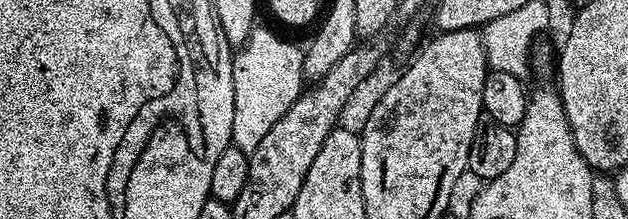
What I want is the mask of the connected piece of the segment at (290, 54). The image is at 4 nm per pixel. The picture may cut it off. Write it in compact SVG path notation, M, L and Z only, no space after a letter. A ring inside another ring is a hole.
M257 26L247 35L247 40L238 49L235 60L230 61L231 73L233 74L233 134L231 143L242 152L251 153L257 150L257 145L269 134L269 129L277 123L277 118L297 102L297 98L305 90L305 77L303 74L302 47L298 48L291 40L278 36L275 32L263 26Z

